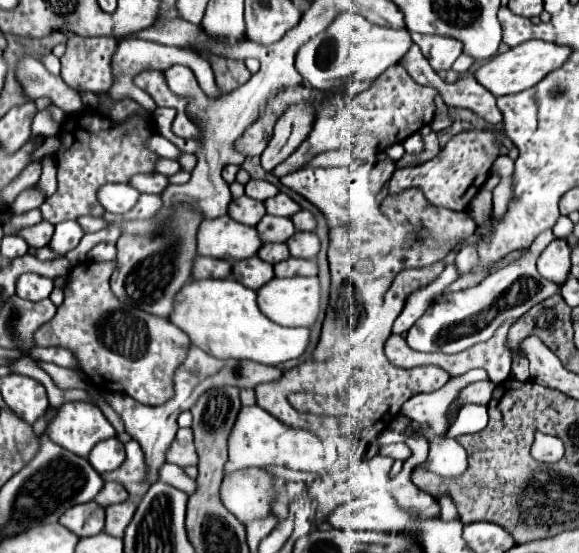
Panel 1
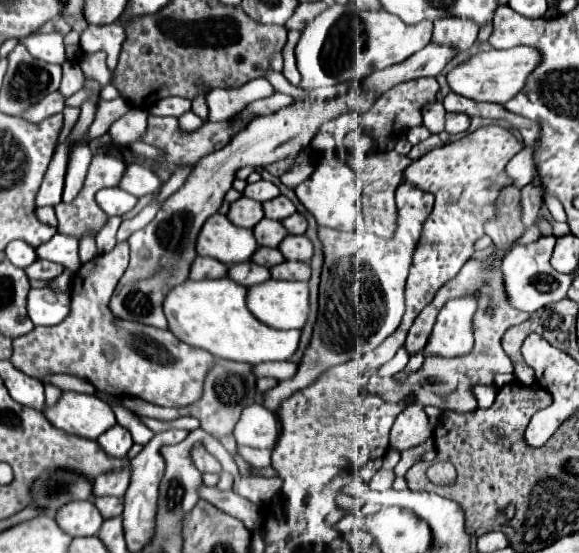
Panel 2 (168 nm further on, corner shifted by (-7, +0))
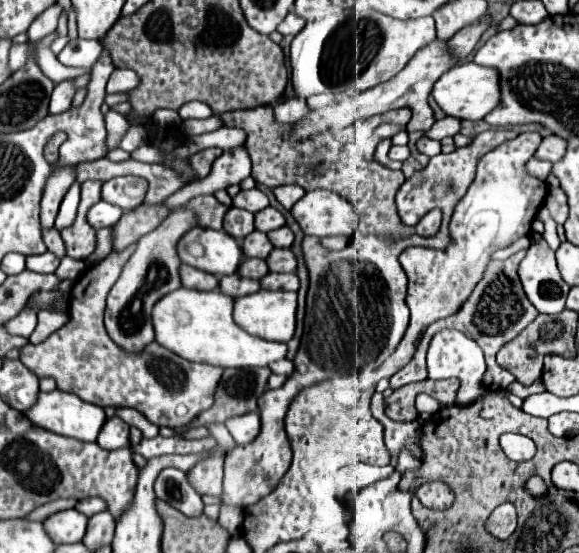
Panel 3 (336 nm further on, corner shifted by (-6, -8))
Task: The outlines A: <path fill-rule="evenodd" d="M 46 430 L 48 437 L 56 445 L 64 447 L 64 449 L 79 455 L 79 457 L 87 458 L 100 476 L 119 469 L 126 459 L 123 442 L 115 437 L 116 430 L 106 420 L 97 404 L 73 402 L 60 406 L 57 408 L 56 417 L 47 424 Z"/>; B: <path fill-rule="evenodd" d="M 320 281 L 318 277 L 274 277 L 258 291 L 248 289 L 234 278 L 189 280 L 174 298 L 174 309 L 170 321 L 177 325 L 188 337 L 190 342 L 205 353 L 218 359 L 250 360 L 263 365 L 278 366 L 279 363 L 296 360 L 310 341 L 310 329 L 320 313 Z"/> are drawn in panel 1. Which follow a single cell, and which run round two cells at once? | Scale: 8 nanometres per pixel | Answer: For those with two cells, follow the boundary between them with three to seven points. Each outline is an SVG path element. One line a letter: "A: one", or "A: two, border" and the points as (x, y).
A: two, border (114, 436), (101, 440), (86, 457)
B: two, border (257, 291), (257, 305), (269, 318), (284, 326), (307, 327)

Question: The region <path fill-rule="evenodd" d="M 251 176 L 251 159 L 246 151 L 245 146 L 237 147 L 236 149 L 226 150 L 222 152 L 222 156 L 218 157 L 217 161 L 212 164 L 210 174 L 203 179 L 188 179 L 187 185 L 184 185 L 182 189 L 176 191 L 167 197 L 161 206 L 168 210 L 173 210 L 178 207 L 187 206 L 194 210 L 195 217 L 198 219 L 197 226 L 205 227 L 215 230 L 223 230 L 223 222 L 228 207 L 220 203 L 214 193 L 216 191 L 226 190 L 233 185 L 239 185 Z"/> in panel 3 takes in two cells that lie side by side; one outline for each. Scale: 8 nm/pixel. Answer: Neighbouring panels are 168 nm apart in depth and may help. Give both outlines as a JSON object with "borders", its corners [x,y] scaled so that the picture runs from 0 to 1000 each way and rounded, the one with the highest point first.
{"borders":[[[[423,264],[383,275],[366,297],[363,315],[351,324],[325,324],[323,335],[288,356],[278,373],[299,380],[325,369],[335,356],[370,353],[373,345],[413,335],[434,318],[434,288]]],[[[347,353],[325,363],[323,376],[335,380],[342,396],[340,409],[385,416],[385,401],[394,374],[380,367],[370,353]]]]}

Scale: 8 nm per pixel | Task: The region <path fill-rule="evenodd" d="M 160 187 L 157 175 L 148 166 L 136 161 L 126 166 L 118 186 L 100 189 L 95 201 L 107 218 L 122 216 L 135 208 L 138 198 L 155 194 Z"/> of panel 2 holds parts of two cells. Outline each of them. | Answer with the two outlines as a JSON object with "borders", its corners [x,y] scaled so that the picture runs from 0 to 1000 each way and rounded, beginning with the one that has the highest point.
{"borders":[[[[235,291],[218,300],[218,311],[206,325],[204,338],[244,358],[247,353],[268,351],[268,345],[273,345],[278,336],[275,322],[259,304]]],[[[204,336],[173,342],[164,356],[168,371],[185,387],[185,394],[226,383],[226,378],[233,376],[237,362],[238,356],[206,342]]]]}

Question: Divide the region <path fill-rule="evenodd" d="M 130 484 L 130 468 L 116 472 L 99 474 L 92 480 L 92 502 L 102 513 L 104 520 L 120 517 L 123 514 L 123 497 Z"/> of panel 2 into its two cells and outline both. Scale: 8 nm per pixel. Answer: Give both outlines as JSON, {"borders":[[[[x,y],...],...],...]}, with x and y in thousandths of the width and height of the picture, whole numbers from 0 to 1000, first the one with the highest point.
{"borders":[[[[225,846],[171,857],[159,868],[159,893],[166,899],[214,899],[225,875]]],[[[166,899],[159,908],[168,917],[171,928],[176,928],[180,940],[207,935],[212,929],[211,899]]]]}

